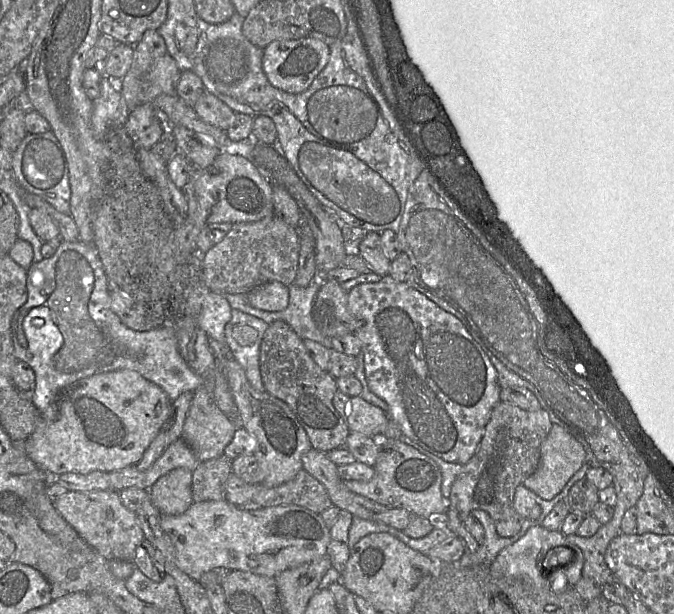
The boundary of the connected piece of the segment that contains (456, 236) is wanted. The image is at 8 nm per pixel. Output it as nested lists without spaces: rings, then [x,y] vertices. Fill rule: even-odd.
[[[423,169],[408,190],[404,212],[396,235],[402,252],[407,254],[411,262],[410,276],[406,283],[462,322],[488,355],[496,369],[497,381],[501,388],[522,387],[530,390],[536,396],[540,408],[547,412],[550,422],[567,430],[585,451],[584,464],[553,499],[543,500],[523,485],[518,486],[513,497],[513,507],[517,514],[526,518],[528,522],[536,522],[537,520],[529,518],[529,510],[534,505],[539,505],[541,515],[538,520],[543,520],[555,505],[564,502],[572,486],[585,477],[589,468],[603,468],[610,473],[612,477],[611,486],[616,494],[616,504],[613,507],[611,520],[600,526],[591,537],[583,538],[575,534],[566,536],[568,543],[578,547],[583,554],[582,577],[592,579],[597,586],[602,587],[612,574],[604,561],[605,552],[609,543],[621,534],[620,526],[624,513],[635,507],[643,493],[644,480],[648,475],[645,464],[628,442],[619,424],[588,384],[573,375],[563,363],[551,356],[544,348],[545,315],[534,296],[534,292],[504,258],[490,246],[482,234],[458,211],[426,169]]]

